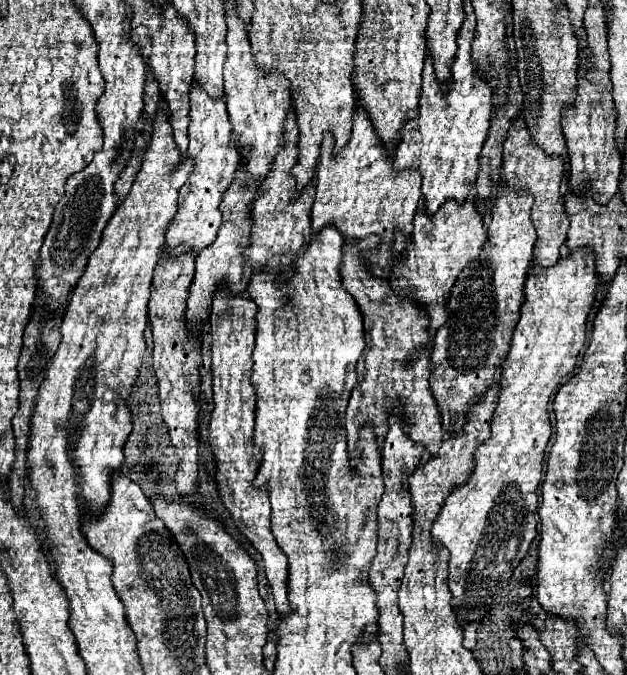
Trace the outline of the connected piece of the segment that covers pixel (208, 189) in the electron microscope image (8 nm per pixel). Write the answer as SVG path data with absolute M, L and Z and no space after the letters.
M196 83L190 89L190 147L188 155L194 161L194 169L188 181L178 191L178 213L166 229L166 243L162 255L178 257L182 253L200 253L210 245L220 229L220 201L230 187L234 173L238 169L238 149L230 143L230 121L226 117L224 99L210 99Z

